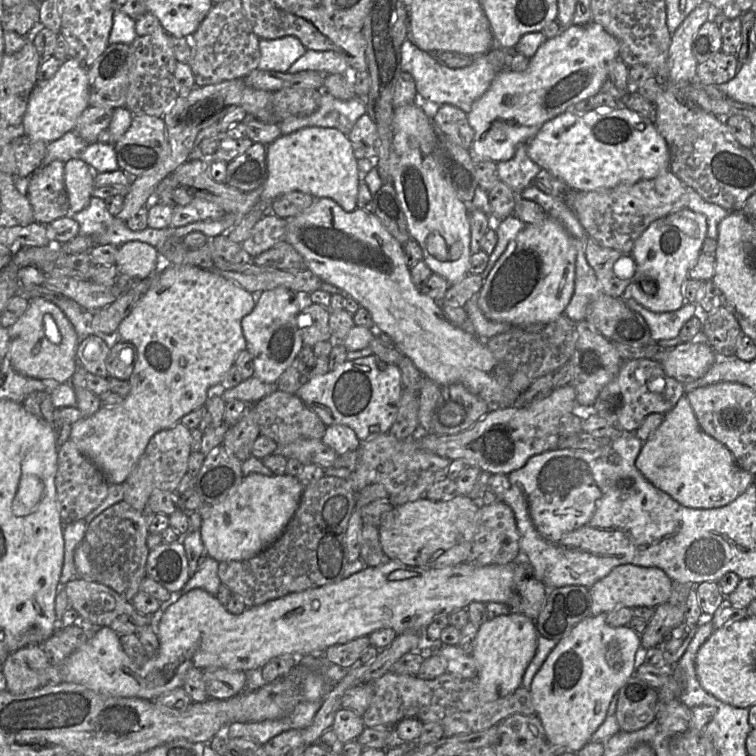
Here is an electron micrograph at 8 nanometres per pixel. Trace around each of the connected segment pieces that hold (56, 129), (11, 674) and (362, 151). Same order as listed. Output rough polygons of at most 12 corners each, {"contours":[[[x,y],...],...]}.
{"contours":[[[69,58],[37,83],[25,135],[47,144],[88,107],[88,69]],[[39,643],[7,654],[6,689],[24,693],[59,681]],[[366,113],[348,138],[357,159],[378,160],[378,130]]]}

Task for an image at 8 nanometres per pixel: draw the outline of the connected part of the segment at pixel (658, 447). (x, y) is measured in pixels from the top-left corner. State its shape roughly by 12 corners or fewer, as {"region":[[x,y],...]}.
{"region":[[687,396],[643,442],[636,468],[689,508],[754,482],[706,434]]}

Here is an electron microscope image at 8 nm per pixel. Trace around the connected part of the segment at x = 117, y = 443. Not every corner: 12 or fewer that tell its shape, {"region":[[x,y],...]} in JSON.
{"region":[[166,262],[117,329],[128,395],[71,424],[109,484],[219,391],[255,294]]}

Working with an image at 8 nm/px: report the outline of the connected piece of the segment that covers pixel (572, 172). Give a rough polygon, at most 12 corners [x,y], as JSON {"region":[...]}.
{"region":[[625,107],[566,111],[529,158],[580,192],[656,178],[670,154]]}

